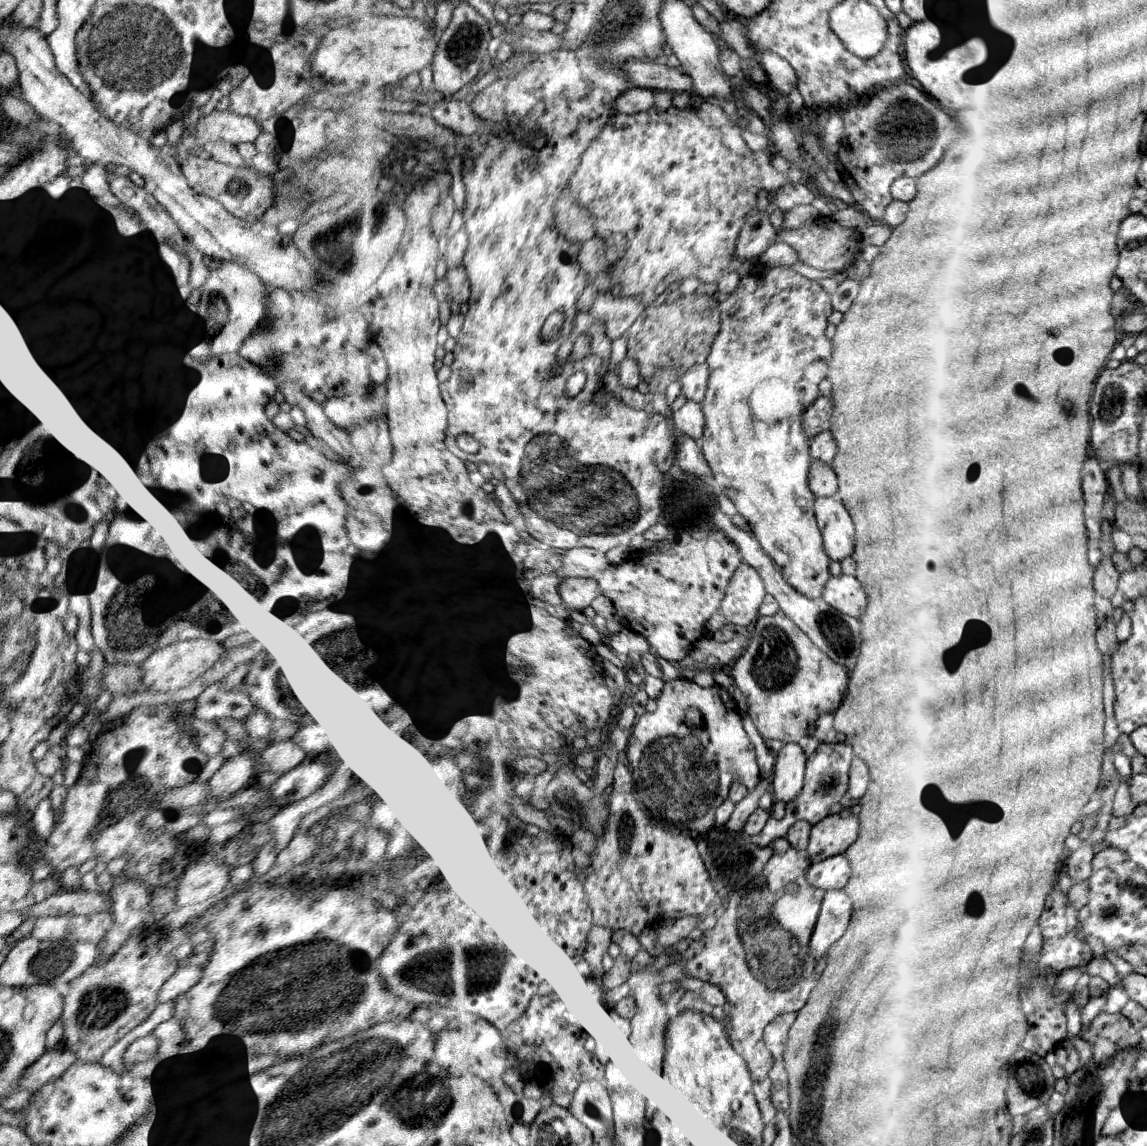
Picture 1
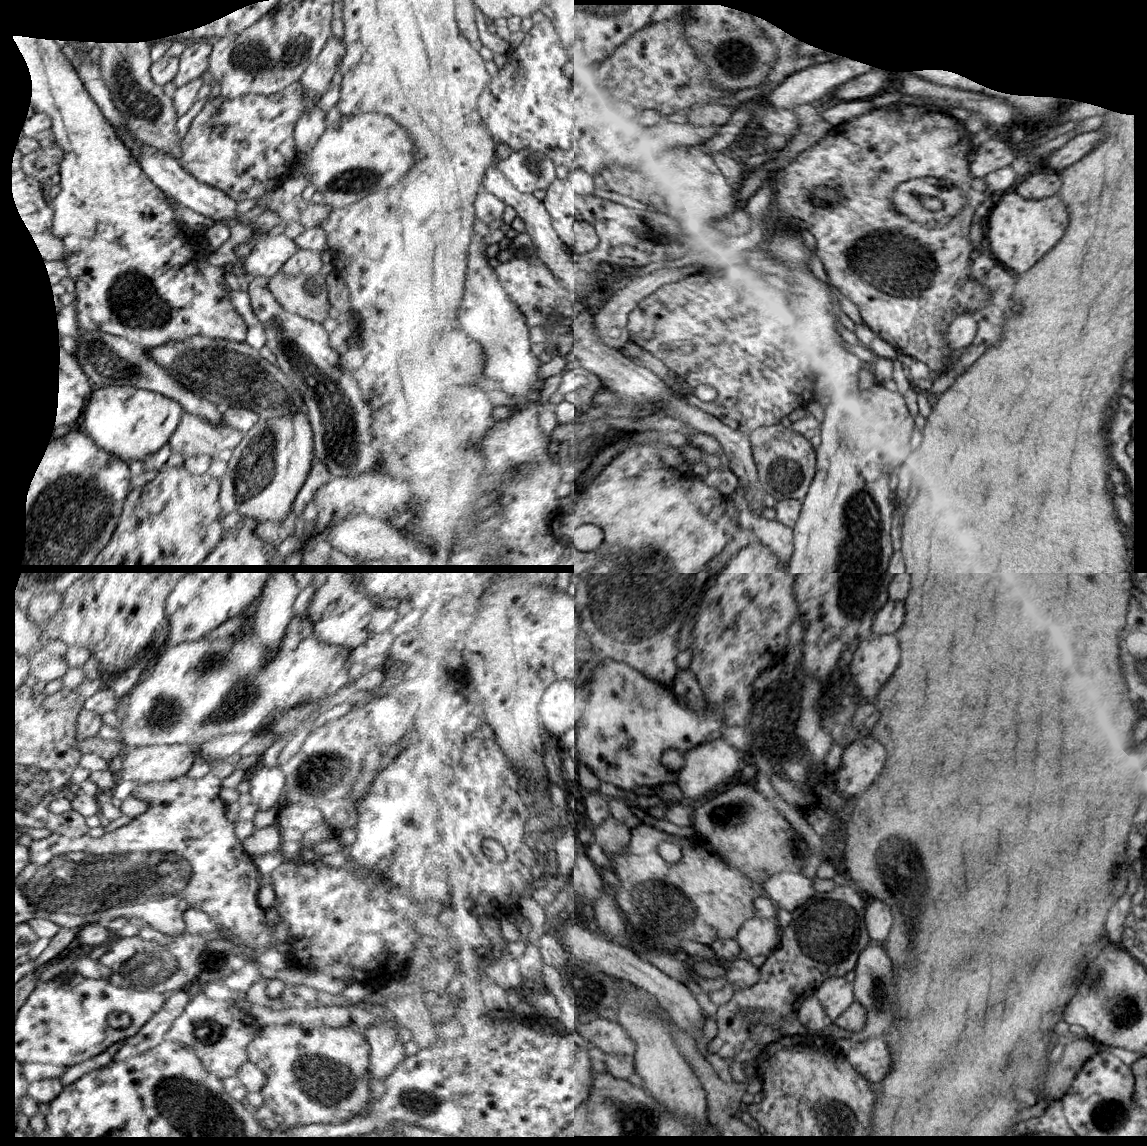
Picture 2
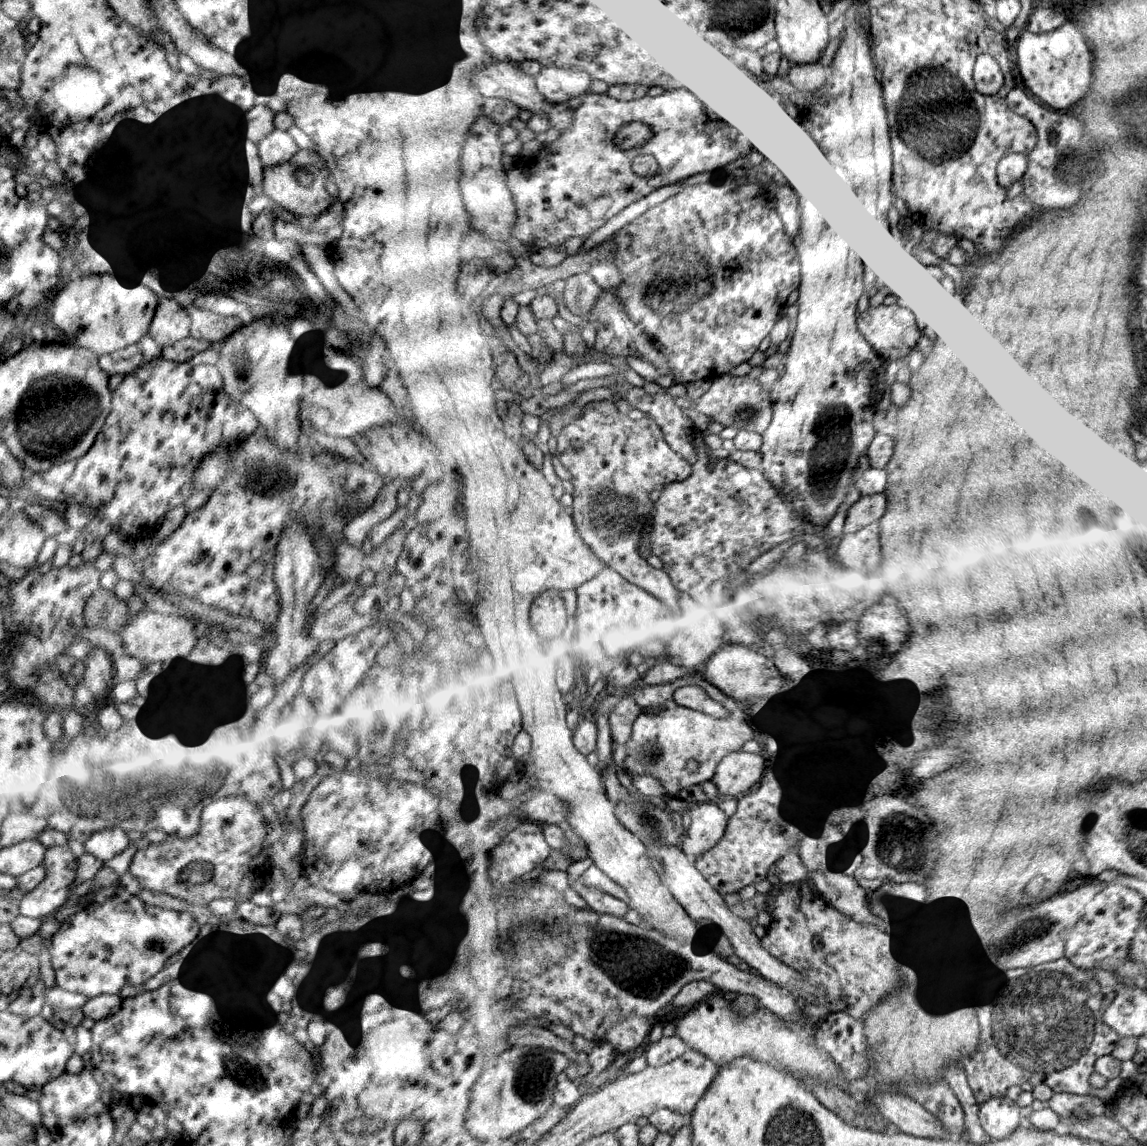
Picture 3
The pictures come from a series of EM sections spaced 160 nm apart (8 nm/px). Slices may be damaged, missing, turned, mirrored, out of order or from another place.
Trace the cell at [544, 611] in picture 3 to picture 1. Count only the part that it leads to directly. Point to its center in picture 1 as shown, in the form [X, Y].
[578, 591]

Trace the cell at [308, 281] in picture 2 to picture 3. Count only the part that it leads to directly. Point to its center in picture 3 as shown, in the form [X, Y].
[302, 191]

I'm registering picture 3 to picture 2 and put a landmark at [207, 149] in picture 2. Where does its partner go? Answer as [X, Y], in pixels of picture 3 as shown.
[189, 4]

